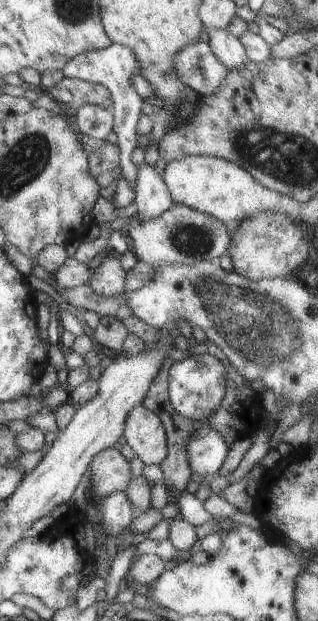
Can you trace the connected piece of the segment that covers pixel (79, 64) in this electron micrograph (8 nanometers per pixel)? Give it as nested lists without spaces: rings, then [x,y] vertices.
[[[109,44],[98,50],[89,50],[72,57],[61,69],[66,78],[77,78],[94,84],[104,85],[111,94],[110,110],[113,114],[112,131],[117,136],[119,150],[120,175],[124,177],[133,187],[137,175],[137,165],[131,162],[129,155],[137,145],[138,135],[135,133],[135,125],[138,122],[141,109],[141,97],[132,84],[132,76],[139,74],[140,67],[135,54],[129,47],[121,44]]]

